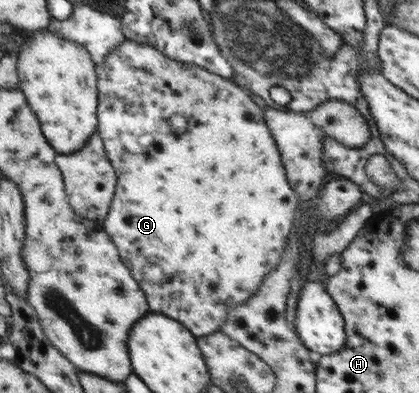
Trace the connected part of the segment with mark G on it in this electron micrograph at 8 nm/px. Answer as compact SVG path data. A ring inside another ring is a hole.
M126 40L102 63L98 63L97 69L98 133L102 136L108 156L118 173L116 195L107 218L102 222L103 227L110 233L111 240L118 245L123 260L142 285L152 312L163 313L182 322L196 337L217 333L222 330L230 312L257 295L266 276L281 264L286 252L287 236L294 230L300 210L303 208L298 193L290 185L282 151L270 131L270 125L267 124L265 109L253 102L248 89L242 88L232 79L215 73L209 74L209 71L202 66L173 60L162 50L155 49L155 46L139 44L135 40ZM175 114L187 120L186 129L181 134L169 126L169 118Z

